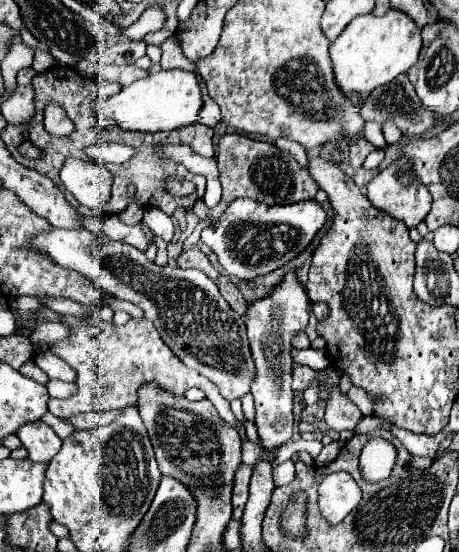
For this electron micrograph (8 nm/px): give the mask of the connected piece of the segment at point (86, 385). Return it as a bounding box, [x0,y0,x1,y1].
[51,318,245,436]

